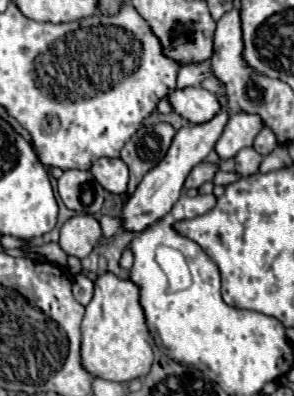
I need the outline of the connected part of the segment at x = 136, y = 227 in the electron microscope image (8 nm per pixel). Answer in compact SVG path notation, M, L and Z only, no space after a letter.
M217 93L217 97L219 97L219 103L221 103L219 113L211 121L205 121L205 123L199 123L199 125L181 127L177 131L177 135L173 137L173 143L171 143L167 155L163 157L163 161L155 169L151 169L151 173L147 173L147 177L143 177L143 181L137 185L133 197L129 201L125 201L125 207L123 207L123 213L121 213L125 229L129 229L129 231L143 231L151 223L155 223L163 215L167 215L171 211L171 207L175 205L175 201L179 199L183 183L185 183L189 171L197 163L201 163L213 151L217 139L223 133L223 127L225 127L227 119L229 119L225 93Z

